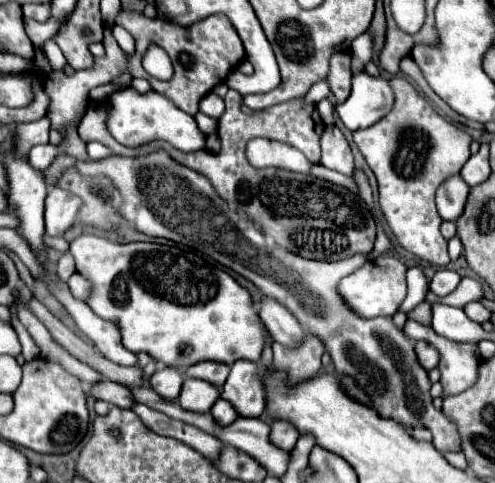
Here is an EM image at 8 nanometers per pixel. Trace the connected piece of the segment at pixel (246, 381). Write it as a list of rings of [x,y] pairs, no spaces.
[[[236,361],[236,365],[232,365],[228,381],[222,385],[220,397],[232,403],[238,417],[260,417],[264,411],[264,387],[258,377],[258,365],[250,361]]]

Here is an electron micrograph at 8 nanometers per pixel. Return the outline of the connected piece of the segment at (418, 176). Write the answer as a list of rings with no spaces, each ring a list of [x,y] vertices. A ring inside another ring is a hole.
[[[392,77],[390,87],[394,91],[392,111],[372,127],[354,131],[354,143],[378,179],[380,211],[396,243],[432,265],[448,265],[446,241],[440,235],[442,219],[434,199],[436,189],[460,173],[468,161],[472,137],[444,121],[406,79]]]

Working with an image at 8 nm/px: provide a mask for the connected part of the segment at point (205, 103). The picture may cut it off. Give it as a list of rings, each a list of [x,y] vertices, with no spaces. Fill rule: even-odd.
[[[208,93],[202,101],[200,101],[200,113],[212,117],[212,119],[218,119],[220,113],[224,111],[224,101],[220,97],[216,97],[214,93]]]

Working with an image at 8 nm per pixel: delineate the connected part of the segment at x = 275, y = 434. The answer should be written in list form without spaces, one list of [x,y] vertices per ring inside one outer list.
[[[274,421],[270,425],[270,443],[276,445],[282,451],[290,451],[298,441],[296,429],[292,429],[292,425],[288,425],[286,421]]]

